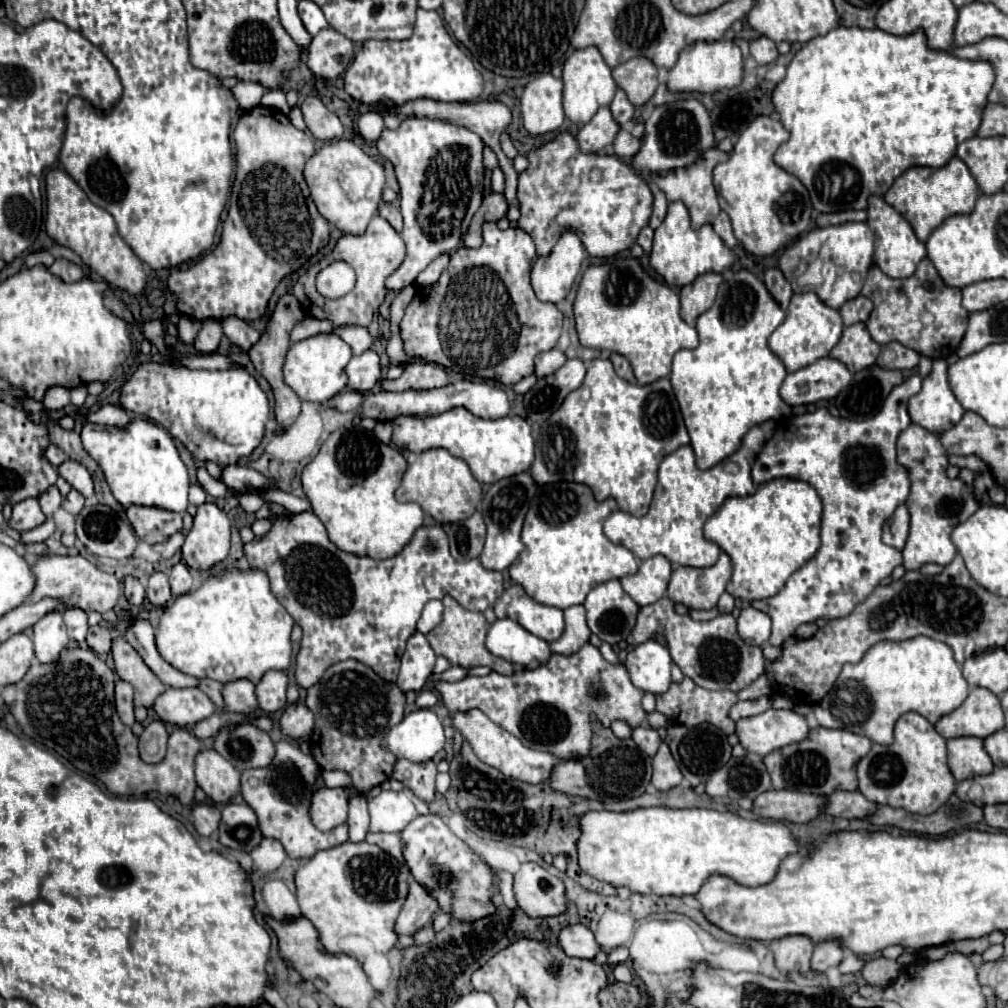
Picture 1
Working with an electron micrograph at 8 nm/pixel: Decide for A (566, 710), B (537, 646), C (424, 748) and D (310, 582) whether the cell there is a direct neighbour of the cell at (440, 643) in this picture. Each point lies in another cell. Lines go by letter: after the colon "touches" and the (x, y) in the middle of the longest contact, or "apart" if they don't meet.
A: touches (504, 674)
B: touches (496, 654)
C: apart
D: touches (461, 604)

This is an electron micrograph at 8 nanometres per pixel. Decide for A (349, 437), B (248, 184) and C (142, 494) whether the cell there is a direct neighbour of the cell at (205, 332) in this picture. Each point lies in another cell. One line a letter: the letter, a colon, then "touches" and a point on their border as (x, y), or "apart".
A: apart
B: touches (212, 318)
C: apart

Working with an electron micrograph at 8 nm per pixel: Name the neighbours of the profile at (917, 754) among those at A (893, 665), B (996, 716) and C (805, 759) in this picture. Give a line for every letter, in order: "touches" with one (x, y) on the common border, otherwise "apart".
A: touches (897, 720)
B: touches (938, 732)
C: touches (856, 765)

